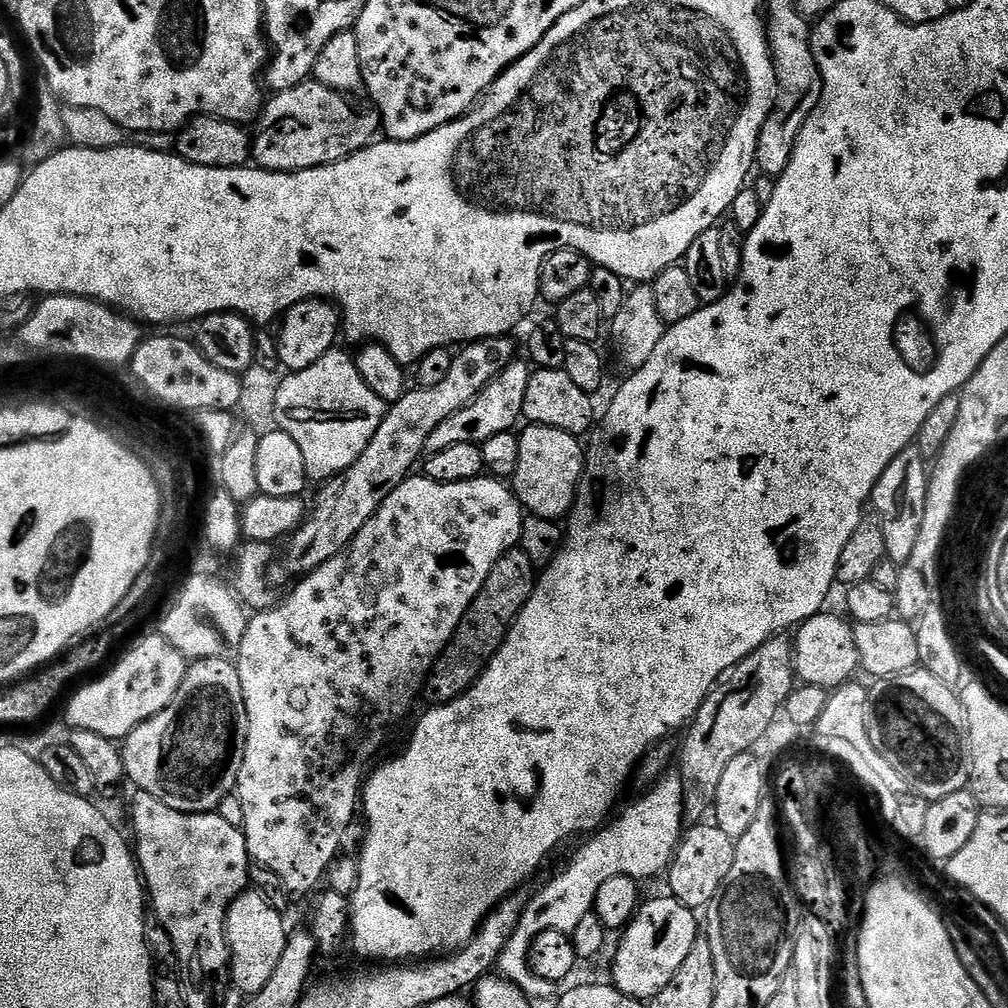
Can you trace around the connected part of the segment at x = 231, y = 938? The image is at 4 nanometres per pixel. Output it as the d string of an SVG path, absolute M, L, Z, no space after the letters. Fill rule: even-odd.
M245 890L228 907L224 922L224 934L228 943L228 974L227 979L241 992L241 997L257 996L266 990L274 969L286 951L286 942L290 931L284 925L281 909L270 906L266 898L255 890Z

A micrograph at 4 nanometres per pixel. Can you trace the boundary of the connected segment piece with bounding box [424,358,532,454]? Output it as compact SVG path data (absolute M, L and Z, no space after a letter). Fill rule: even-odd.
M513 359L512 363L506 366L506 370L502 370L502 374L495 376L483 388L474 402L458 410L458 414L446 418L446 422L442 422L442 426L438 426L434 434L430 434L424 447L425 453L447 450L450 446L458 446L458 442L481 445L486 442L486 438L494 438L494 434L513 431L517 427L515 424L521 423L526 402L526 386L532 377L529 365L523 359L521 360Z

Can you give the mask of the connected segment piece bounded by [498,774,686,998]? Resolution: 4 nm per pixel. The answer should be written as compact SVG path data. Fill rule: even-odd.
M679 775L661 776L647 789L648 793L638 797L616 821L613 819L583 841L585 844L577 850L576 857L529 904L523 905L518 926L514 934L510 934L500 955L499 975L520 988L529 998L548 996L554 992L554 986L549 980L538 978L528 967L532 939L546 930L570 934L574 926L578 926L578 922L586 918L586 914L594 911L598 886L602 886L602 882L619 876L629 876L631 880L645 882L644 880L658 875L659 872L661 875L667 869L676 852L676 846L680 843L682 827L686 822L684 785Z

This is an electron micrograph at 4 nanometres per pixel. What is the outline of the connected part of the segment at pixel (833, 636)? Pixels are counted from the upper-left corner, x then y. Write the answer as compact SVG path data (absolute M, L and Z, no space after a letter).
M824 610L795 629L792 665L796 667L796 680L800 684L835 690L855 677L852 675L858 672L860 659L858 648L854 646L853 625L841 616L831 616L828 610Z

